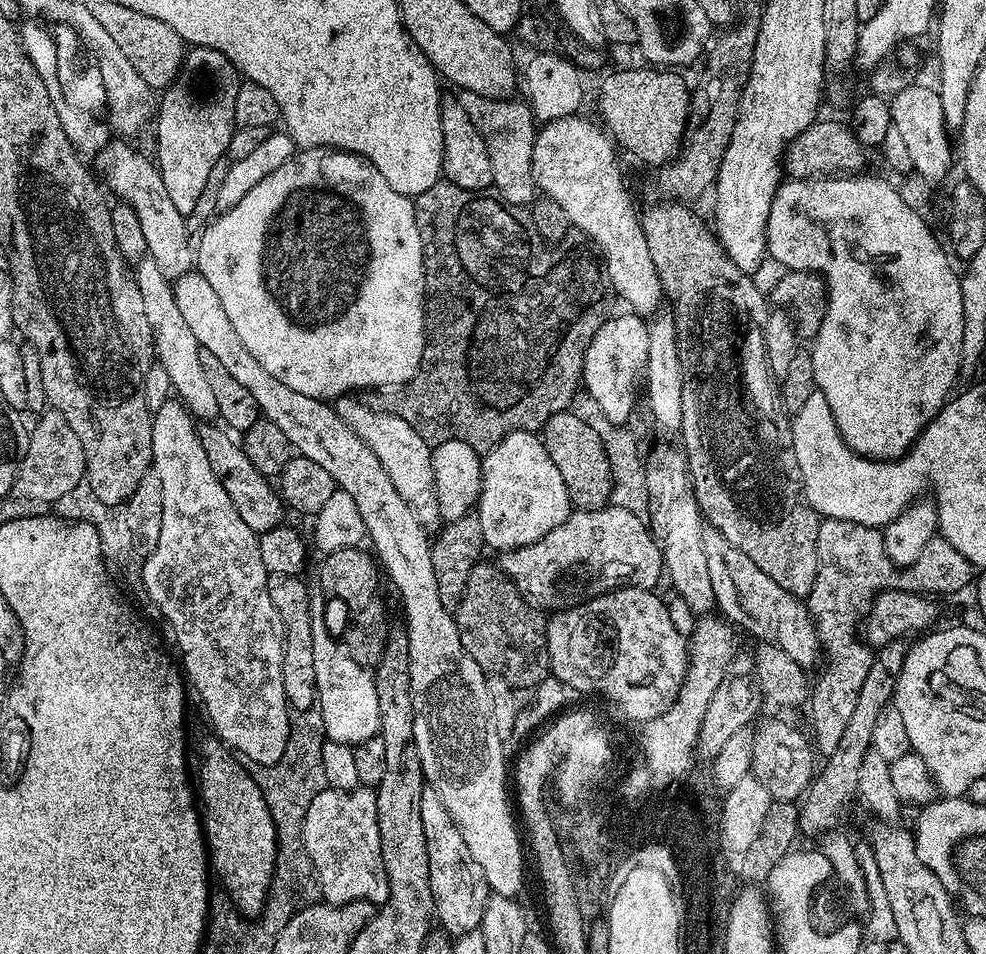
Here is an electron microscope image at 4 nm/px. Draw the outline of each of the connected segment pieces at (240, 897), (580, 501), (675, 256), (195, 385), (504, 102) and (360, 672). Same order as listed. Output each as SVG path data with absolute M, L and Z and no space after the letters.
M208 734L208 737L200 744L200 756L204 761L200 764L200 784L198 780L198 804L202 809L202 831L204 833L204 839L208 845L210 853L210 868L218 879L224 883L224 888L228 891L228 896L232 899L232 904L237 908L239 915L244 918L256 918L264 910L264 903L268 900L272 891L272 878L276 875L276 827L274 826L274 818L270 814L270 810L266 806L266 798L262 794L260 789L260 783L256 781L255 775L250 771L247 772L243 768L245 765L241 763L239 759L229 749L224 747L224 744L216 739L215 735Z
M565 410L545 422L542 439L550 462L558 466L558 474L562 474L562 482L566 482L573 509L589 512L605 507L611 498L612 476L610 462L603 448L603 435L596 433L582 417L575 416L572 410Z
M664 202L668 204L656 204L653 208L648 208L639 217L640 229L644 231L648 254L656 267L656 276L660 279L660 287L663 295L672 299L670 311L676 317L676 345L680 351L680 369L682 370L682 422L678 433L679 439L684 439L684 452L686 457L686 467L692 485L692 495L696 497L696 504L700 508L701 517L713 529L716 529L726 538L727 542L733 544L738 550L742 550L747 558L762 570L763 574L768 574L774 582L782 586L782 589L789 591L794 597L807 597L809 590L816 581L816 571L818 570L818 554L816 553L816 535L820 520L816 511L808 505L804 498L802 485L798 479L796 470L796 456L792 453L791 447L786 443L786 436L780 433L780 424L776 421L776 400L772 397L773 377L770 375L768 355L765 351L765 320L764 296L760 293L758 285L752 281L753 277L749 273L738 270L734 262L724 255L715 235L708 232L700 225L700 220L691 212L689 205L684 202Z
M145 258L135 265L134 275L138 294L142 294L142 307L146 310L146 322L150 322L152 331L152 347L155 359L159 367L164 368L169 375L171 391L175 393L181 404L192 413L193 417L200 422L212 422L218 417L218 401L214 399L214 393L210 387L210 381L206 373L202 371L202 358L200 357L201 346L198 338L190 330L189 324L182 319L182 313L178 310L178 302L172 293L173 281L157 266L151 258Z
M466 90L459 91L456 99L486 143L492 184L498 197L510 205L531 205L536 192L532 178L532 151L538 131L531 107L523 99L483 97Z
M313 599L310 611L316 698L322 710L325 737L339 744L353 746L366 742L366 738L375 736L380 731L378 690L373 673L365 665L354 662L354 658L350 658L350 654L344 649L343 643L328 633L328 624L323 620L322 601Z

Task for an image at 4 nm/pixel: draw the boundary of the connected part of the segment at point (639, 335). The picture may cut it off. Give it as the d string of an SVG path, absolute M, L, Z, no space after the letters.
M624 314L621 320L603 321L584 349L582 363L582 388L588 391L596 408L608 419L609 425L627 425L636 408L636 383L641 383L642 373L648 367L648 331L632 314Z

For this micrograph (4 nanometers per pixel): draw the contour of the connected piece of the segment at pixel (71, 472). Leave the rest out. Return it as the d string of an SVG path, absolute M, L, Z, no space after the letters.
M49 407L39 413L35 419L36 425L33 423L28 433L26 454L18 466L12 483L11 495L17 496L20 502L25 502L29 497L34 496L44 499L60 496L61 492L66 492L72 484L76 484L77 476L80 476L80 444L77 444L76 436L64 423L60 411Z

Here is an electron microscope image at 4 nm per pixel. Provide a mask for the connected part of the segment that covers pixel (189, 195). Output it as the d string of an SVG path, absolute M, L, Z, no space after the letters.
M189 47L180 64L180 73L172 83L163 89L158 107L154 112L156 124L156 156L154 163L162 174L162 186L166 186L166 195L178 209L178 214L185 218L194 210L202 190L206 190L206 178L210 178L210 170L214 170L214 162L225 159L230 138L236 131L234 118L234 98L238 96L238 86L242 77L224 54L213 48Z

